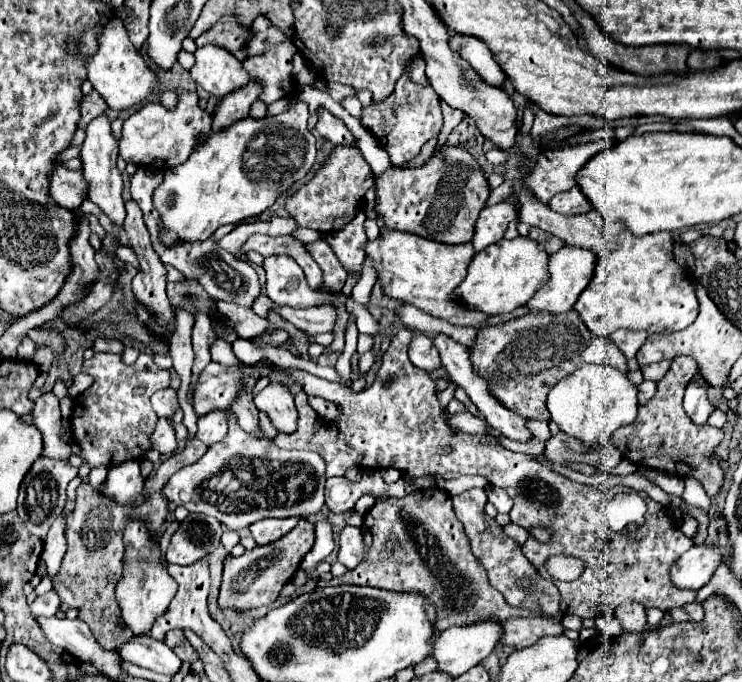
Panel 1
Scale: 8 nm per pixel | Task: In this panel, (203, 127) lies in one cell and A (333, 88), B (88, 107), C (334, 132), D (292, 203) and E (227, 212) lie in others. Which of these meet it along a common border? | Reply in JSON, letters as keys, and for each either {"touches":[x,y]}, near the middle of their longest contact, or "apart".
{"A":"apart","B":"apart","C":"apart","D":"apart","E":{"touches":[191,152]}}

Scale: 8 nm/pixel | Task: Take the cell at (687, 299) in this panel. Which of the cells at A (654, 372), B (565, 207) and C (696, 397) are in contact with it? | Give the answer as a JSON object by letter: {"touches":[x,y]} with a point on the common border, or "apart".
{"A":"apart","B":{"touches":[567,215]},"C":"apart"}

